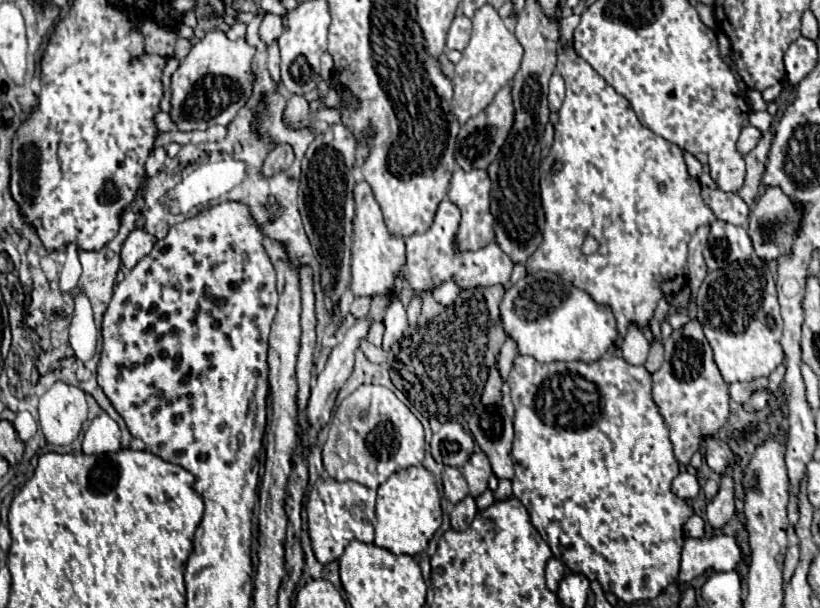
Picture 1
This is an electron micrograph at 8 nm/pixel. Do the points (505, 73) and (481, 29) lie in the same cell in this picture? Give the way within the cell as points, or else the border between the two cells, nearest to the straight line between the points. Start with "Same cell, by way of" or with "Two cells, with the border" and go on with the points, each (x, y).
Same cell, by way of (481, 33)

